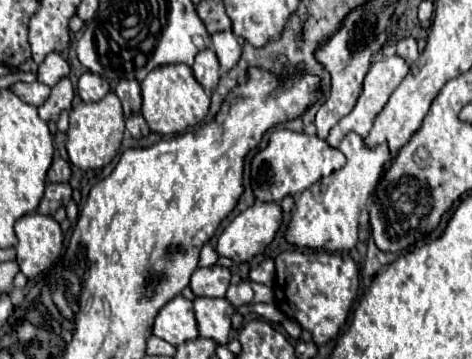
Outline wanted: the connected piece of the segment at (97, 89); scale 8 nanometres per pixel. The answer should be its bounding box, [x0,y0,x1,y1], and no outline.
[77,73,110,101]

